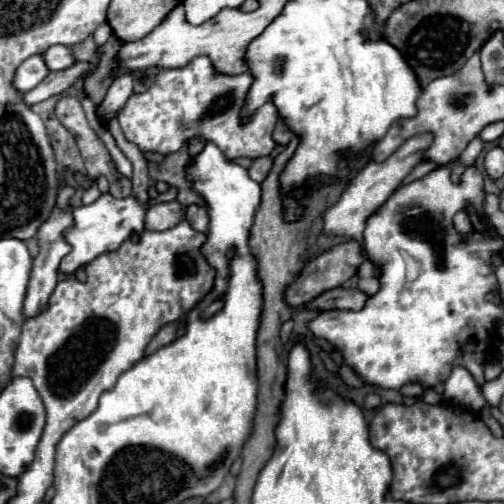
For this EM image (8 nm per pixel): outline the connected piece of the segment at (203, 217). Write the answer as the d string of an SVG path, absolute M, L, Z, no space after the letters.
M190 205L188 211L186 211L186 217L188 217L190 225L196 231L202 231L202 233L208 231L208 211L206 211L206 207L202 207L202 205Z

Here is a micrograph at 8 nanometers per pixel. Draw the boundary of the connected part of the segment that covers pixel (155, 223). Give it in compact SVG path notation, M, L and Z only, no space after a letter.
M178 201L170 203L154 203L146 211L146 229L150 231L166 231L172 229L182 217L182 205Z

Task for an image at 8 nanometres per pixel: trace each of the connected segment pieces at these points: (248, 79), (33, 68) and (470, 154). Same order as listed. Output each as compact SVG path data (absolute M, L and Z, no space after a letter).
M194 57L184 67L156 71L148 79L146 91L132 93L116 119L126 139L138 145L142 153L156 151L170 155L190 141L202 139L204 143L214 143L228 159L264 157L276 149L272 133L278 121L278 109L272 101L266 101L260 109L248 113L244 121L242 109L248 101L252 81L252 73L226 75L216 69L210 57Z
M32 55L28 57L16 71L16 77L14 77L14 87L22 93L34 89L44 77L48 75L48 67L46 67L46 61L44 57L40 55Z
M476 137L474 141L470 141L470 145L462 151L462 155L458 157L458 163L452 167L452 181L460 181L460 177L462 177L462 173L470 167L470 165L474 165L474 161L476 161L476 157L482 153L482 149L484 149L484 143L480 141L480 137Z

